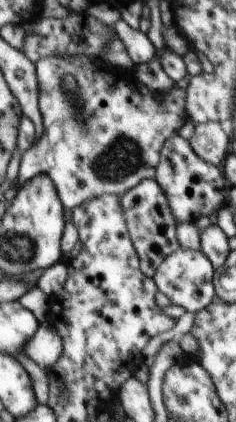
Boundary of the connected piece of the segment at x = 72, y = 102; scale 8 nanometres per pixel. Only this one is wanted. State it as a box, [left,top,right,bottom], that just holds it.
[17,55,187,209]

